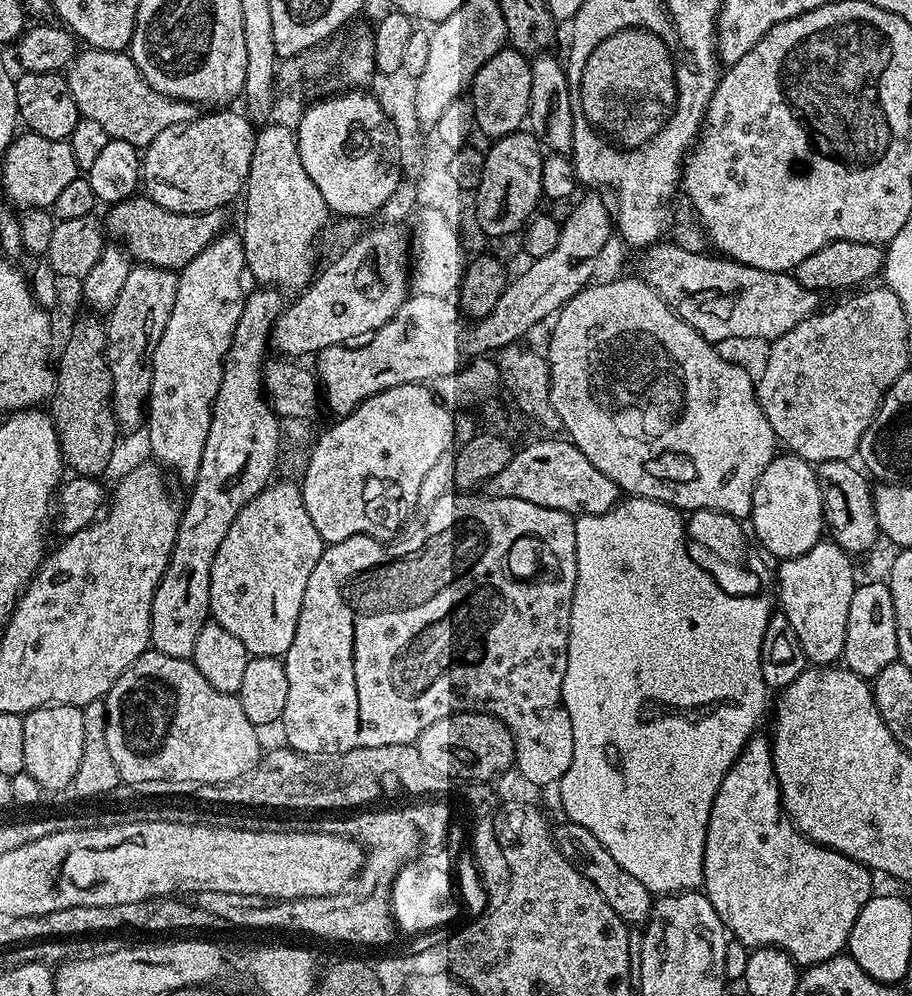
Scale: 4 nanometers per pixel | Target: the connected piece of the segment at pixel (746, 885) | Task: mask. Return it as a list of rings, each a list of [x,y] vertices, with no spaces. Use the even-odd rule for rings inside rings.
[[[753,735],[740,757],[732,763],[712,802],[704,847],[702,891],[725,929],[750,950],[780,948],[797,966],[821,964],[847,949],[854,918],[874,895],[873,873],[846,854],[809,840],[792,822],[780,801],[778,778],[772,765],[772,746],[767,735]]]

